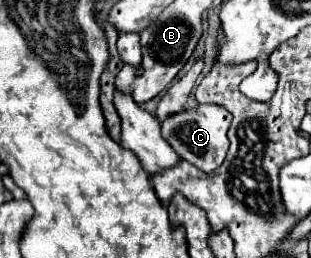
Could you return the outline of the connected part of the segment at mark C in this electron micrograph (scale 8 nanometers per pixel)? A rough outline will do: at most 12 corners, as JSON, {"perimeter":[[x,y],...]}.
{"perimeter":[[220,105],[178,111],[162,137],[204,173],[226,157],[232,115]]}

